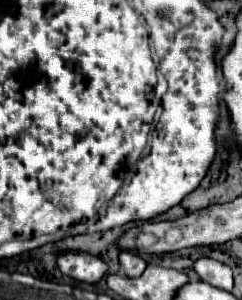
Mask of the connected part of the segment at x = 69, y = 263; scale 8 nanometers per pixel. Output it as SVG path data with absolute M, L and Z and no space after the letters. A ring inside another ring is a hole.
M85 252L81 254L65 254L57 260L59 270L65 276L71 276L83 284L97 284L105 272L107 272L107 264L101 262L95 256L89 256Z

